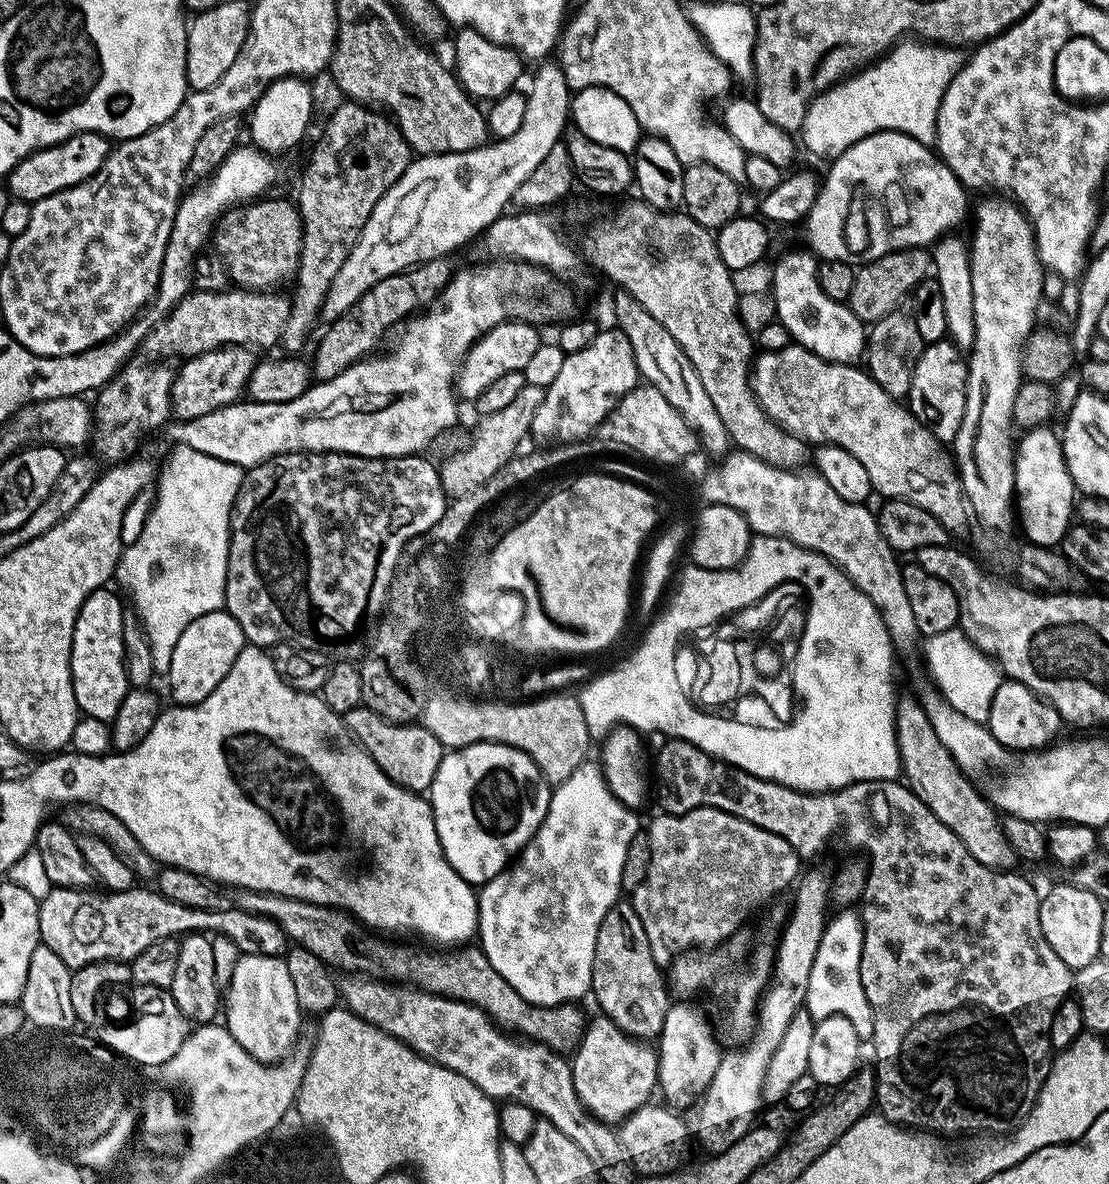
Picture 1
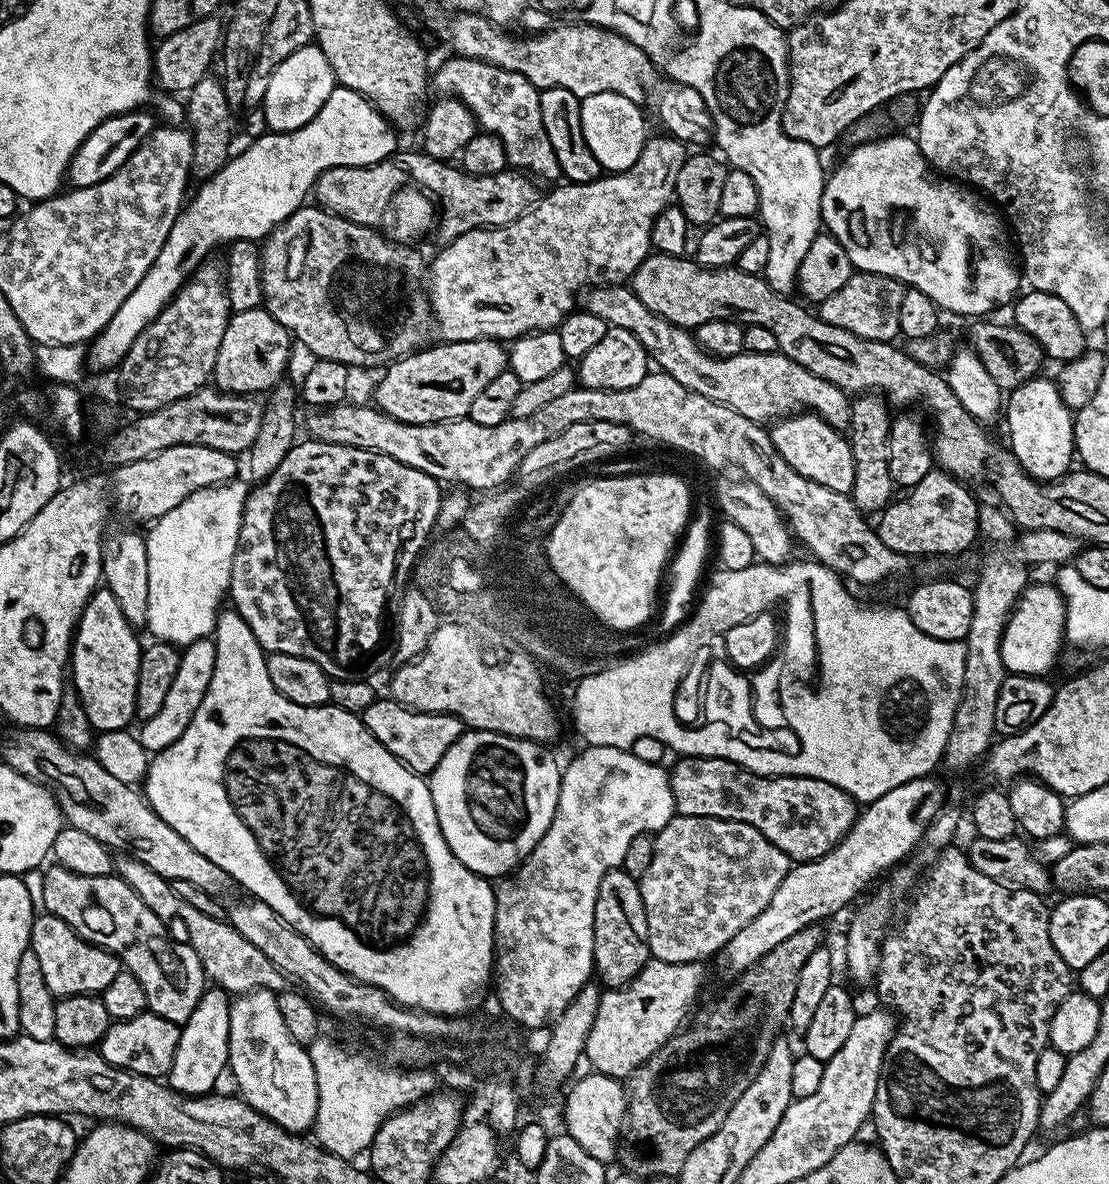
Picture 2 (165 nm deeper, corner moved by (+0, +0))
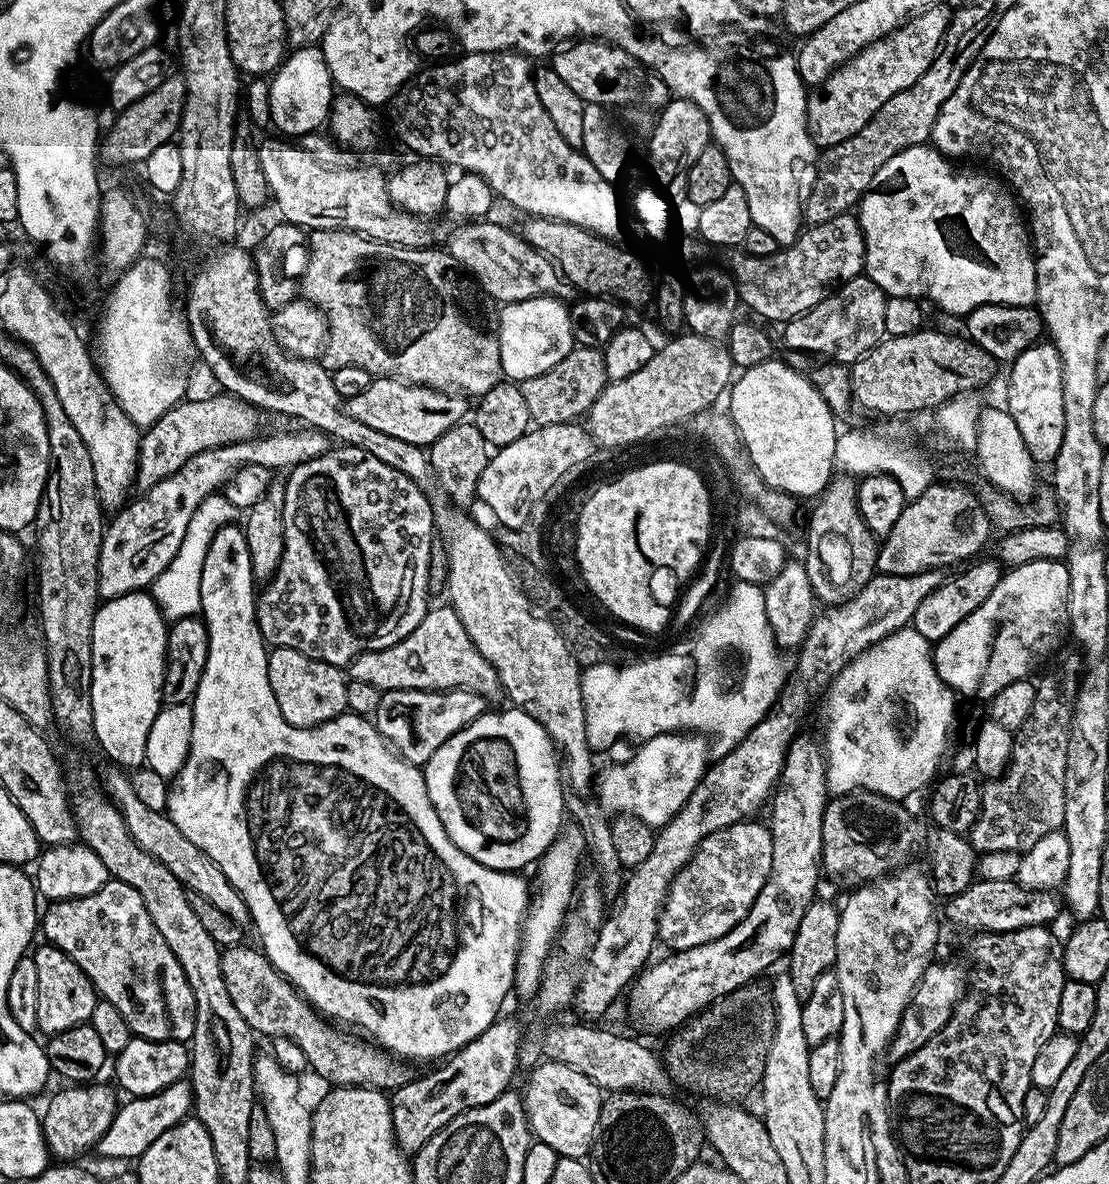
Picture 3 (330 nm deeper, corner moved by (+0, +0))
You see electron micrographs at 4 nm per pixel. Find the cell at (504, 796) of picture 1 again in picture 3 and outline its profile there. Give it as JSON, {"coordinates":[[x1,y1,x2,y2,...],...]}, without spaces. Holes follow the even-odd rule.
{"coordinates":[[508,706,505,712,485,711,473,724,438,746,422,771,428,797,446,834,482,866,499,872,524,870,520,868,535,865,562,831,566,809,556,745,544,727,520,708]]}

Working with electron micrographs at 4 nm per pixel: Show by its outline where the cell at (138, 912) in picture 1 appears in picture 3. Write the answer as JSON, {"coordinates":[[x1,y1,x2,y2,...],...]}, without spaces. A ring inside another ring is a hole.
{"coordinates":[[47,942,41,943,37,952,31,953,38,969,38,1022,37,1029,45,1037,55,1036,62,1030,70,1030,79,1024,87,1024,94,1014,97,1002,96,988,86,974,63,952]]}

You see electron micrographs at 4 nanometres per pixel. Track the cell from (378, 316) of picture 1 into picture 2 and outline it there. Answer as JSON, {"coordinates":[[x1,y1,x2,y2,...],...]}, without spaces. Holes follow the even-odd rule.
{"coordinates":[[659,134,660,136,648,138,645,142,641,156,628,171,615,174,601,175,599,180,591,180,585,184,571,182,561,183,561,188,556,188,552,193,545,195,540,203,532,208,522,218,510,222,501,228,475,228,458,238,447,241,444,249,430,260,430,299,432,301,432,315,438,336,444,342,470,342,471,340,499,340,501,342,515,342,521,336,527,336,530,332,547,332,559,329,560,323,567,318,577,307,576,295,585,290,602,284,624,284,631,281,632,275,638,270,638,266,650,255,652,248,652,221,657,220,665,210,673,203,676,195,676,183,678,182,678,170,682,170,684,161,688,159,690,152,685,141,677,140,675,136]]}

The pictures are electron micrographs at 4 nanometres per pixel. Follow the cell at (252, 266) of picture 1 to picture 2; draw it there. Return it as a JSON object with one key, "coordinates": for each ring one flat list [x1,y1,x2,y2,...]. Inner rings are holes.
{"coordinates":[[302,206,290,218,286,218,270,235,265,236,260,250,260,265,262,266,262,290,264,299,262,307,268,311,288,332,292,333,297,341,300,340,313,352,316,360,333,360,356,368,376,368,387,366,402,359,403,356,411,356,420,351,434,336,434,317,432,315,432,301,429,289,426,287,426,260,423,260,414,247,407,243,397,242,387,238,375,227,367,224,355,224,349,220,343,220,319,206]]}

